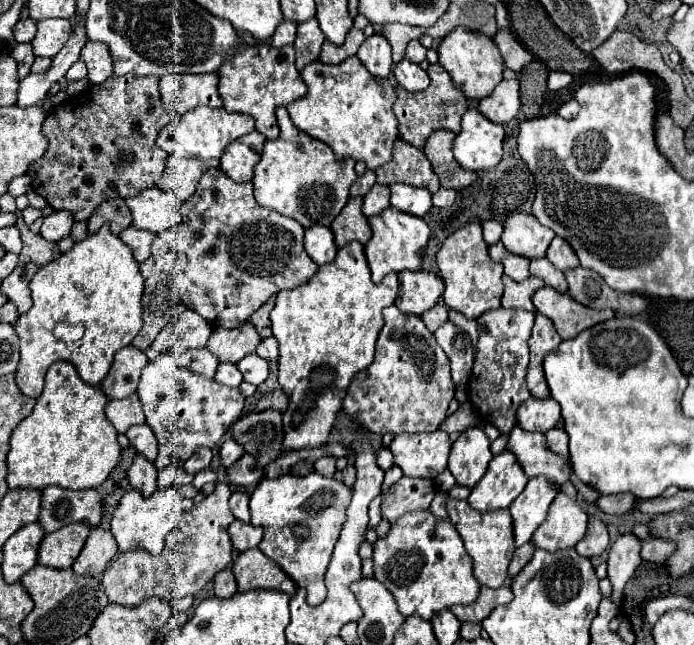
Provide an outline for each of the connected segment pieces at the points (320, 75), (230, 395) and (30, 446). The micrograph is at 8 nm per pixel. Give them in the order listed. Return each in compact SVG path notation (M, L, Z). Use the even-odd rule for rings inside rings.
M356 55L336 67L316 61L304 67L302 79L308 95L286 107L300 131L332 147L340 161L352 157L354 161L364 161L370 171L392 159L392 147L398 139L398 119L392 109L396 87L388 79L376 79Z
M160 353L144 367L136 393L142 401L146 425L152 427L158 439L158 457L154 461L158 469L170 465L182 467L194 449L216 445L226 427L240 417L244 407L240 389L224 387L214 379L206 379L184 367L178 367L174 357L168 353Z
M68 361L50 365L46 387L34 411L12 431L8 451L8 487L44 489L58 485L64 489L94 489L104 483L120 459L116 429L108 423L104 409L108 397L100 387L80 379Z

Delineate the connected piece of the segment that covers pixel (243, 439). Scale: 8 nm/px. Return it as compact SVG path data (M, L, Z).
M268 409L250 413L232 425L232 439L262 467L274 461L282 443L282 413Z

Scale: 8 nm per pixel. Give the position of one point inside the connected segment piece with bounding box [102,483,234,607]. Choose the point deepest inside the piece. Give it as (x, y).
(199, 548)

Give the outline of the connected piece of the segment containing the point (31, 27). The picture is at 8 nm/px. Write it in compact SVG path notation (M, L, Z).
M26 19L26 21L18 21L14 25L14 39L18 43L30 43L36 35L36 21L34 19Z

